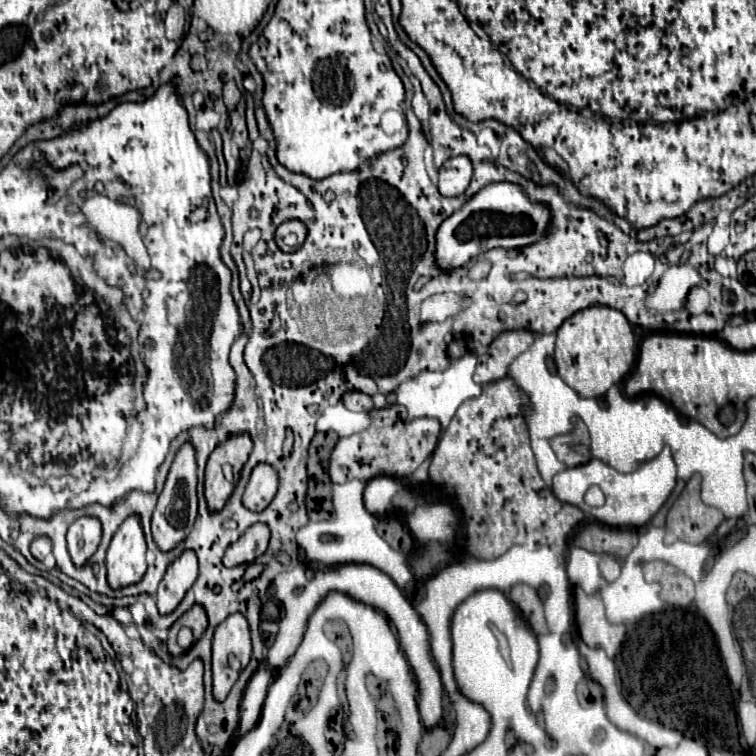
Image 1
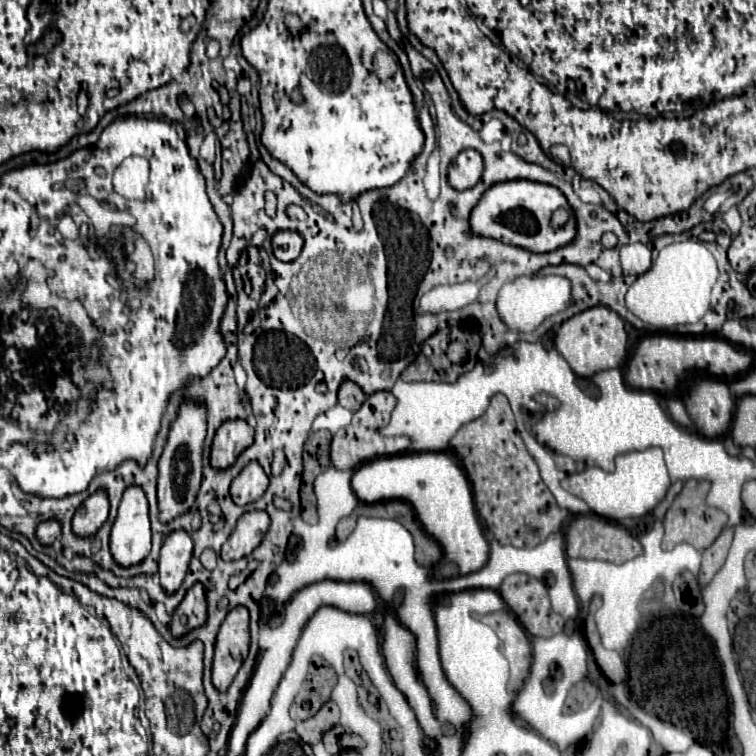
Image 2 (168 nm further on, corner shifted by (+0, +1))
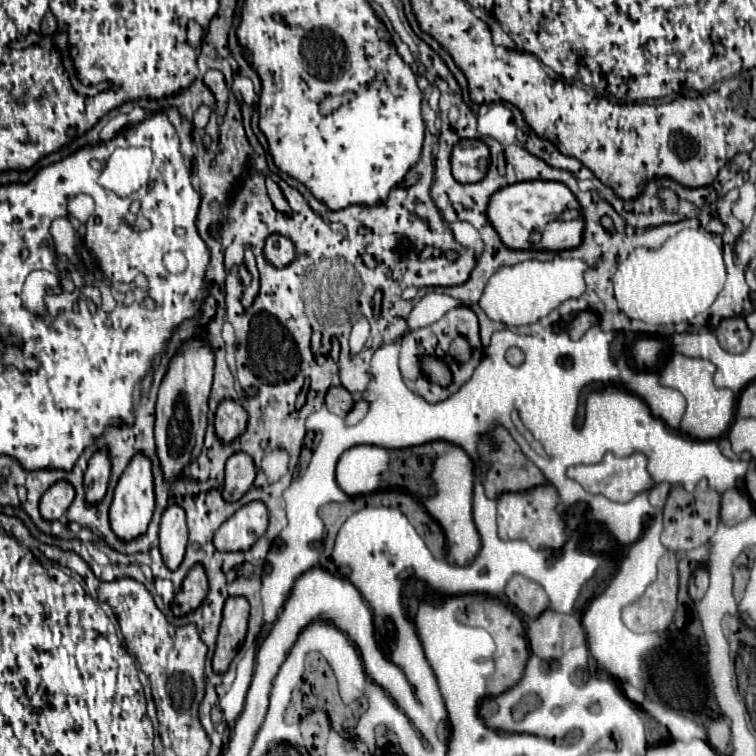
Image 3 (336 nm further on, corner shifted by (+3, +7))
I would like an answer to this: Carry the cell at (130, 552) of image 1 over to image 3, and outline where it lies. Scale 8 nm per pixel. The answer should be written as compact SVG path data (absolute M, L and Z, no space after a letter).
M135 456L129 462L129 468L119 478L119 484L115 488L115 498L109 510L109 522L119 540L131 542L147 532L147 524L151 522L151 514L155 508L155 494L153 494L153 476L151 476L151 464L145 456Z

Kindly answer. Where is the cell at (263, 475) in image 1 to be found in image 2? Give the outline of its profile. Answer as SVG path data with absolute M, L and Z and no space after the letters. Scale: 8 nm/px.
M250 462L244 466L244 470L232 480L230 496L238 506L246 506L250 502L256 502L268 488L268 476L262 470L258 462Z

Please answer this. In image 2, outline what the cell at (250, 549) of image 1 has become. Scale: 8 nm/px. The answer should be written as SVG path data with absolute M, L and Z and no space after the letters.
M254 510L254 512L242 514L238 518L238 524L236 524L234 532L230 534L230 538L222 544L220 558L222 560L240 560L240 558L252 554L252 550L262 542L268 528L270 528L270 518L264 510Z

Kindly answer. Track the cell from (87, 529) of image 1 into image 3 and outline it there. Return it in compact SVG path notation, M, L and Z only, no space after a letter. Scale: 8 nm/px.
M95 452L89 460L89 468L85 472L85 500L89 504L99 504L107 492L111 464L105 452Z

